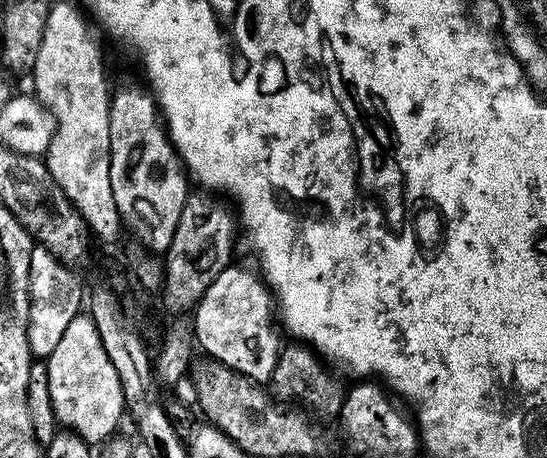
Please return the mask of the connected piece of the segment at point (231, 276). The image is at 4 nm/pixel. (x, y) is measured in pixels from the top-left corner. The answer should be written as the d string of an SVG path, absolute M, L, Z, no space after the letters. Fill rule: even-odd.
M228 266L221 270L213 286L205 290L203 297L194 306L193 340L198 347L200 344L208 352L206 355L210 359L237 370L263 386L270 381L273 366L281 351L277 312L273 307L271 289L266 283L254 271L251 273L247 268L235 267Z

